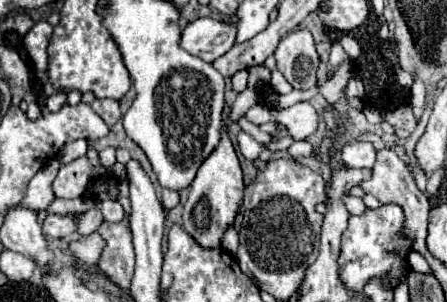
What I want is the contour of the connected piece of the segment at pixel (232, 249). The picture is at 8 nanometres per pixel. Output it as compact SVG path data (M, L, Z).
M230 227L222 239L222 249L226 249L226 253L234 255L238 249L238 233L234 231L234 227Z

